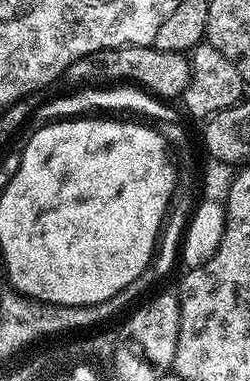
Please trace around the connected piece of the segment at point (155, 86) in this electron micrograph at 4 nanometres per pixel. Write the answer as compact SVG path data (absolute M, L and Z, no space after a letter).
M120 46L119 48L103 48L99 52L91 52L67 71L67 78L75 84L132 84L142 90L149 91L164 100L180 99L189 86L191 62L185 54L163 52L156 46Z

